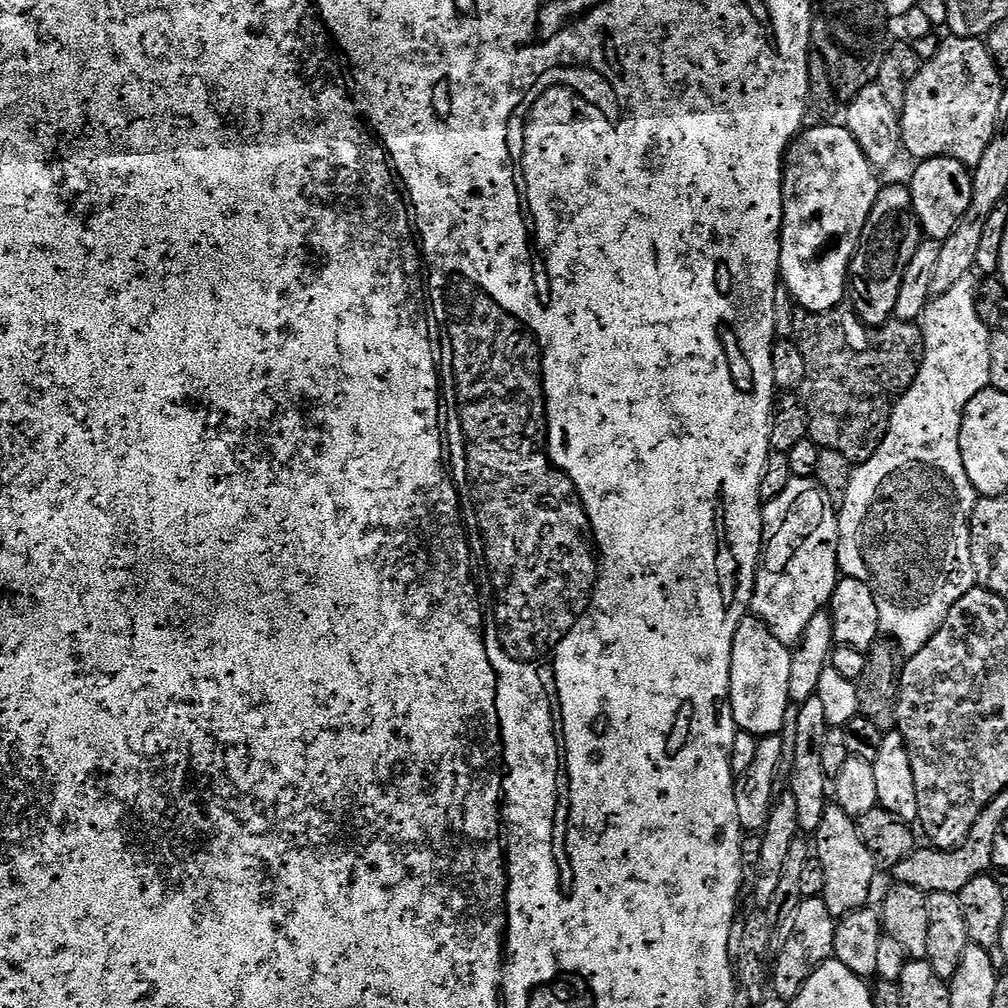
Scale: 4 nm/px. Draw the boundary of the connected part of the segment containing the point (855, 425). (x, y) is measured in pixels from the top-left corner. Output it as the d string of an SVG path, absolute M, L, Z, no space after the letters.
M844 306L828 312L808 312L805 317L800 324L800 356L804 359L805 380L798 387L798 395L808 415L808 440L818 449L829 448L851 462L868 460L884 440L888 418L897 399L915 382L924 356L921 329L915 323L895 318L878 328L869 328L855 311Z

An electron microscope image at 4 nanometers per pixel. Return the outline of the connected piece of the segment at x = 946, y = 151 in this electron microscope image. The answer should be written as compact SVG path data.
M948 38L948 41L945 39L939 45L936 55L922 68L924 69L916 77L907 81L904 107L898 112L903 151L916 156L917 161L935 156L949 156L964 165L976 165L996 134L999 102L1006 94L1005 77L996 69L987 47L976 38Z

